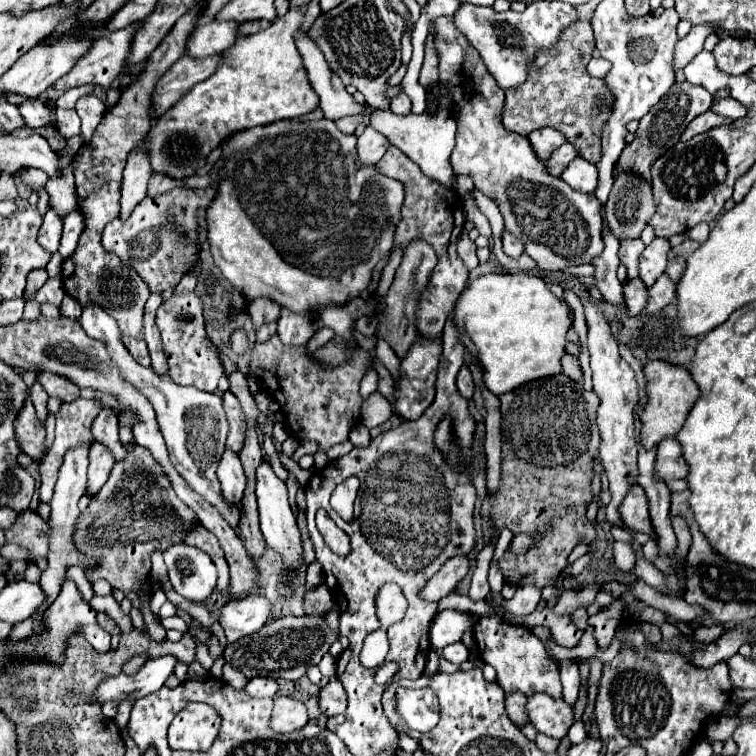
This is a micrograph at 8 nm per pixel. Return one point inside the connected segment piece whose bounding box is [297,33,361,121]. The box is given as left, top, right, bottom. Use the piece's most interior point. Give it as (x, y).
(335, 101)

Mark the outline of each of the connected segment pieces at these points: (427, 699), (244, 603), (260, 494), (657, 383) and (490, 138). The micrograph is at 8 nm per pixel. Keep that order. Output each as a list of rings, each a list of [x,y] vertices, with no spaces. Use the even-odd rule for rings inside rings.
[[[397,689],[397,713],[409,729],[429,733],[439,723],[439,699],[432,689]]]
[[[249,595],[245,599],[231,599],[223,609],[219,623],[225,629],[227,641],[233,643],[245,635],[259,631],[271,617],[271,601]]]
[[[263,461],[257,471],[257,487],[255,487],[255,495],[257,495],[257,503],[259,503],[259,523],[261,523],[261,533],[265,537],[265,541],[283,557],[285,567],[289,571],[295,571],[299,561],[301,561],[301,537],[299,537],[299,529],[297,529],[297,521],[295,515],[289,507],[287,501],[287,487],[285,483],[273,473],[269,461]]]
[[[651,361],[645,365],[645,375],[647,375],[649,403],[641,409],[641,423],[643,423],[641,443],[647,449],[651,449],[661,439],[675,435],[683,427],[687,419],[687,411],[691,411],[701,391],[699,391],[699,385],[691,379],[691,373],[687,371],[687,367],[683,365],[673,365],[667,361]]]
[[[437,21],[437,23],[433,23],[433,29],[435,29],[433,43],[435,43],[437,55],[439,55],[439,81],[449,85],[449,99],[456,107],[457,145],[451,155],[451,165],[455,167],[455,173],[469,175],[475,183],[475,189],[497,203],[497,207],[505,219],[505,229],[525,245],[525,253],[531,255],[541,269],[563,271],[567,267],[591,263],[605,249],[603,217],[601,217],[603,203],[595,195],[583,195],[583,193],[567,187],[567,183],[563,179],[553,177],[547,169],[547,161],[543,161],[535,155],[529,139],[505,129],[505,125],[503,125],[505,95],[497,87],[495,79],[491,79],[491,75],[487,75],[487,69],[483,67],[479,53],[471,47],[467,37],[455,27],[455,23],[453,21]]]

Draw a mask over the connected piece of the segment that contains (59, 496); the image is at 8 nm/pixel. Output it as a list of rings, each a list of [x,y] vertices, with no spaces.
[[[81,443],[73,449],[69,449],[65,453],[65,459],[63,459],[63,465],[59,469],[59,479],[55,483],[55,493],[53,493],[53,499],[51,499],[51,517],[49,517],[49,523],[51,523],[51,535],[49,535],[49,543],[51,543],[51,555],[49,555],[49,569],[43,571],[41,575],[41,587],[47,591],[47,595],[51,595],[51,599],[55,599],[59,595],[59,589],[61,589],[61,583],[65,579],[65,571],[71,567],[71,565],[79,565],[79,567],[87,567],[91,565],[89,559],[83,559],[83,555],[79,555],[71,543],[71,535],[73,535],[73,529],[75,529],[75,523],[79,519],[79,507],[77,507],[77,501],[79,497],[85,493],[85,487],[87,487],[87,467],[89,467],[89,443]]]

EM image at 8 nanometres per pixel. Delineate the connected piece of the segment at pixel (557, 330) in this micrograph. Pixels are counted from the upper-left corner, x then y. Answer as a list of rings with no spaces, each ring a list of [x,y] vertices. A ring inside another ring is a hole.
[[[527,273],[483,275],[463,289],[453,309],[455,321],[465,327],[479,349],[485,385],[495,395],[561,373],[561,357],[567,355],[565,345],[571,329],[569,313],[569,305],[553,295],[541,277]]]

